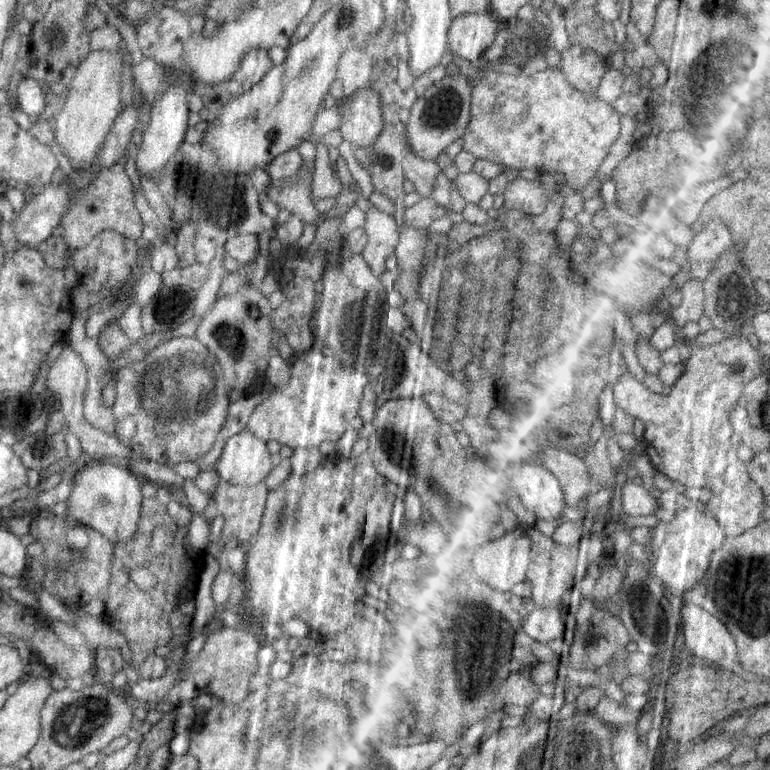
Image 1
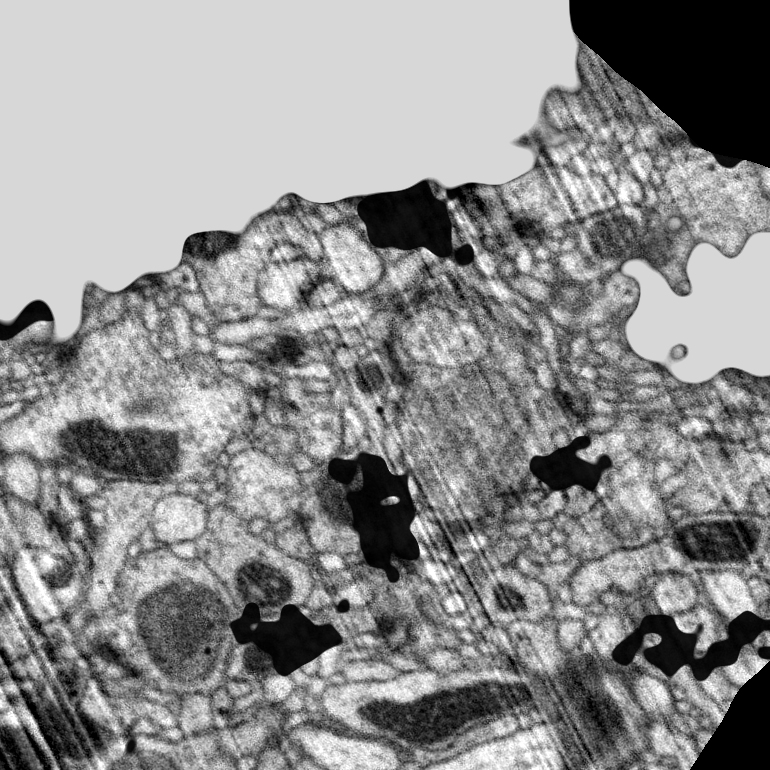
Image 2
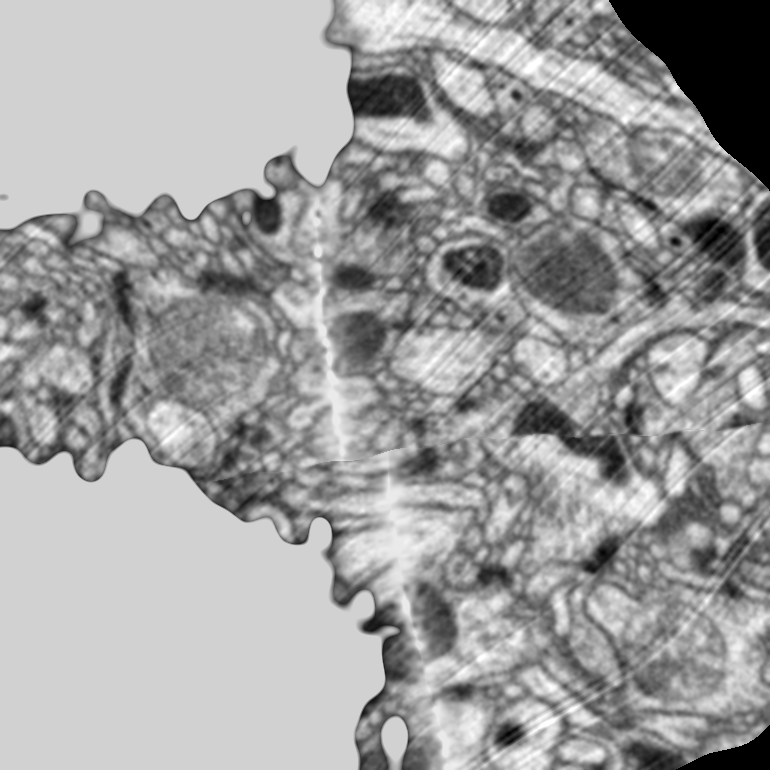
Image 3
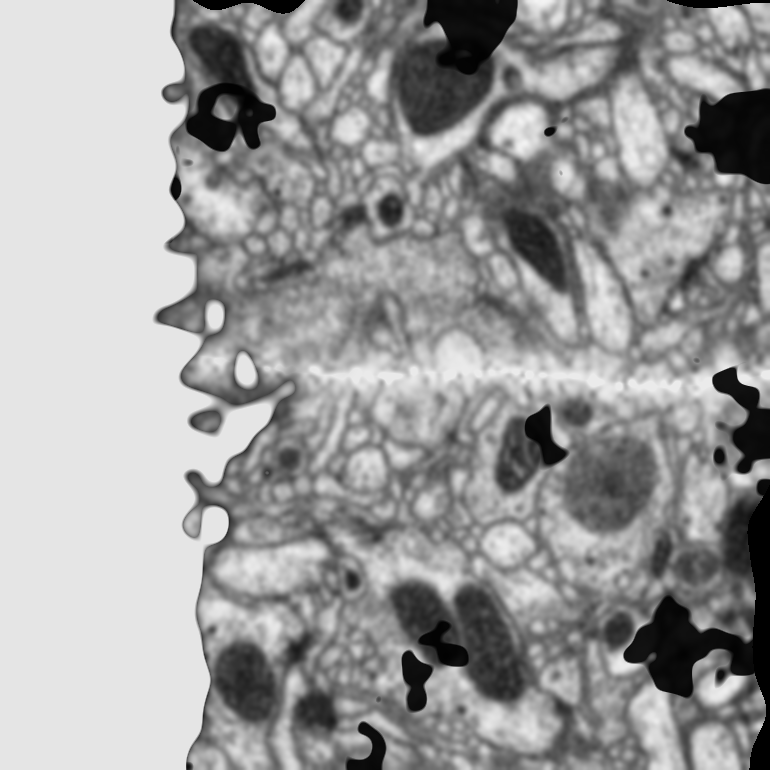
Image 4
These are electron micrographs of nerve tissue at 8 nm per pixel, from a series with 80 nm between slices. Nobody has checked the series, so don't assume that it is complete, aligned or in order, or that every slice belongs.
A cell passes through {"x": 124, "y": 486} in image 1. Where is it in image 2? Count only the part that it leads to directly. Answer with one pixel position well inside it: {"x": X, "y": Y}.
{"x": 49, "y": 588}

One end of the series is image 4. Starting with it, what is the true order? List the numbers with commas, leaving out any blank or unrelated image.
4, 2, 3, 1

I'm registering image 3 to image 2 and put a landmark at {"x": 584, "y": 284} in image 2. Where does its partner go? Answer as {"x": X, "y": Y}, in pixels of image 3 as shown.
{"x": 53, "y": 403}

